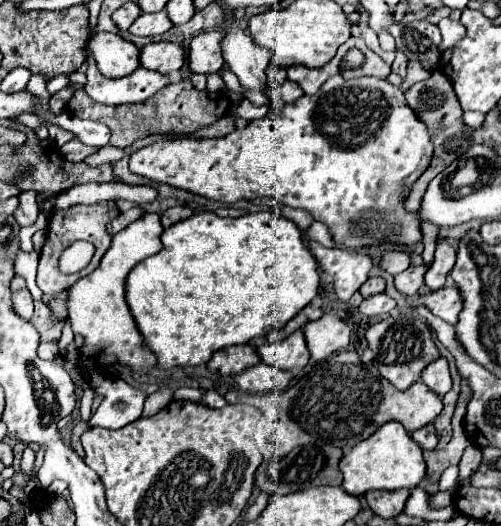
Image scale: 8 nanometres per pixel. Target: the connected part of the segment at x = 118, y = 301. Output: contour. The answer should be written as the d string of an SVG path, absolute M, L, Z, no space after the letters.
M146 213L146 217L140 217L138 221L130 223L124 231L116 233L100 265L68 289L68 319L72 323L74 333L84 337L84 345L78 349L76 357L76 373L84 381L86 369L106 373L108 369L120 365L128 367L132 373L148 375L156 367L156 355L142 341L136 321L130 315L130 307L126 303L126 277L134 265L138 265L142 259L150 255L156 255L162 249L162 231L164 229L160 225L160 217L156 213Z

